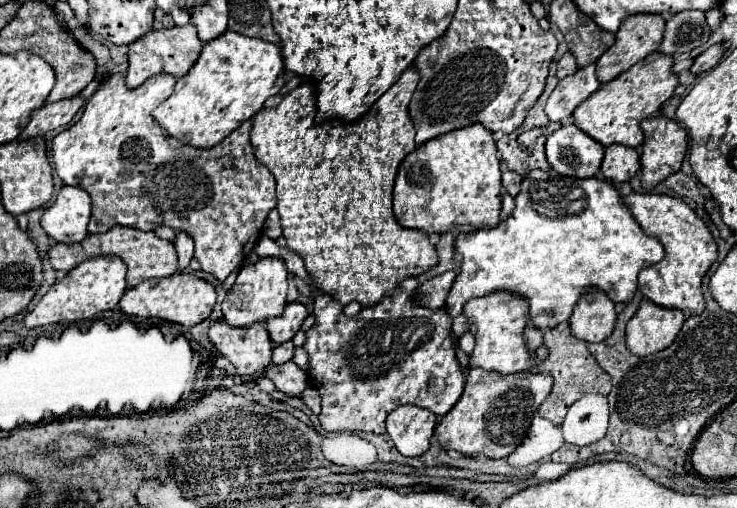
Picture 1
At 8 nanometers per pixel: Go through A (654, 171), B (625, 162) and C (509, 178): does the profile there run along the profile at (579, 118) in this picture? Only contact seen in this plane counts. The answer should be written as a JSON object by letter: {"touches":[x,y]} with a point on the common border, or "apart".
{"A":{"touches":[641,128]},"B":{"touches":[623,144]},"C":"apart"}

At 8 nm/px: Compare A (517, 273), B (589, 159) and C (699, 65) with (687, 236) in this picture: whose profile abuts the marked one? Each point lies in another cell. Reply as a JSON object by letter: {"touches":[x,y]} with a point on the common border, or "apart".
{"A":{"touches":[646,234]},"B":"apart","C":"apart"}

